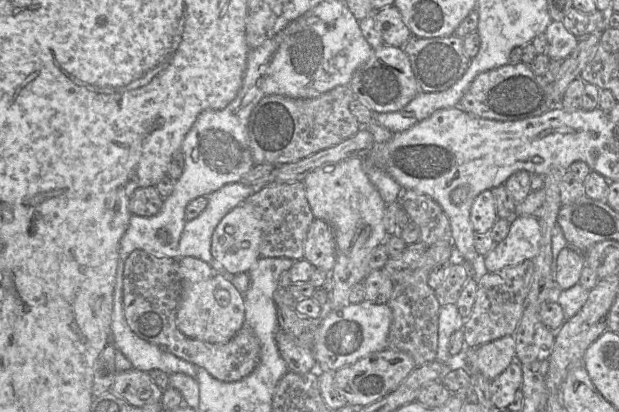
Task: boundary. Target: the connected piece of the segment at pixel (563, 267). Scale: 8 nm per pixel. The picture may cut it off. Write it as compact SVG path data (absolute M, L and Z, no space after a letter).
M571 246L563 248L557 258L555 282L560 290L566 290L579 283L586 265L586 254Z

